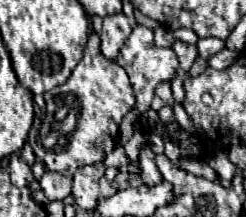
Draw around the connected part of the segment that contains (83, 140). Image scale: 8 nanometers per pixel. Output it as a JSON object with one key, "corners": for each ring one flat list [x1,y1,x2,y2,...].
{"corners":[[92,33,88,37,84,57,76,65,76,69,72,71,68,81,64,85,58,85,52,91,46,91,46,93,34,97,36,115,34,115,34,123,30,127,30,133,28,133,28,143,32,145,36,157,40,161,44,161,50,171,58,171,58,173,72,177,76,173,76,169,80,169,84,165,102,163,107,152,112,151,117,146,120,121,132,109,132,105,134,105,134,93,132,93,132,85,130,85,126,71,120,65,116,65,116,61,110,61,102,55,100,35]]}

